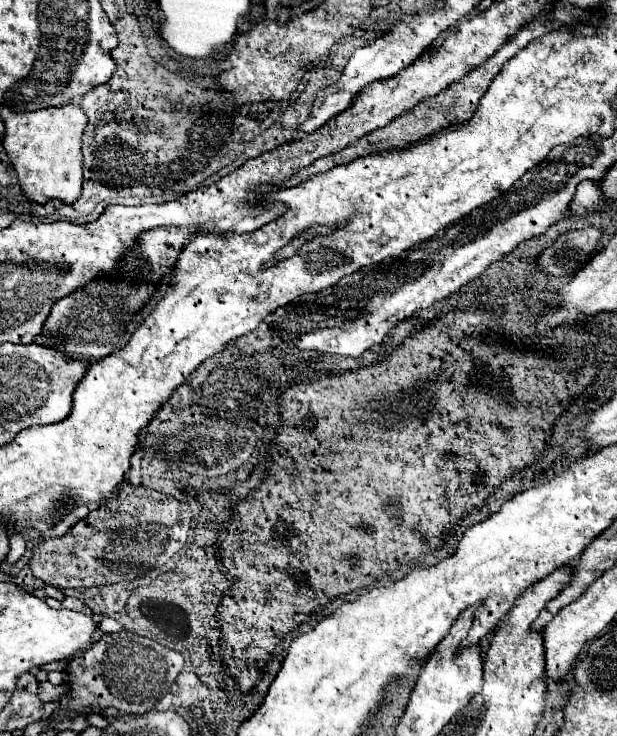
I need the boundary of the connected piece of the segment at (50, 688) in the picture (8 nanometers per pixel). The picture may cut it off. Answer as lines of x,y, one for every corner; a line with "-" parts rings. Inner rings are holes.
46,680
46,682
40,682
38,696
40,696
40,700
42,700
42,702
60,700
64,694
66,694
66,686
54,686
54,684
50,684
48,680

